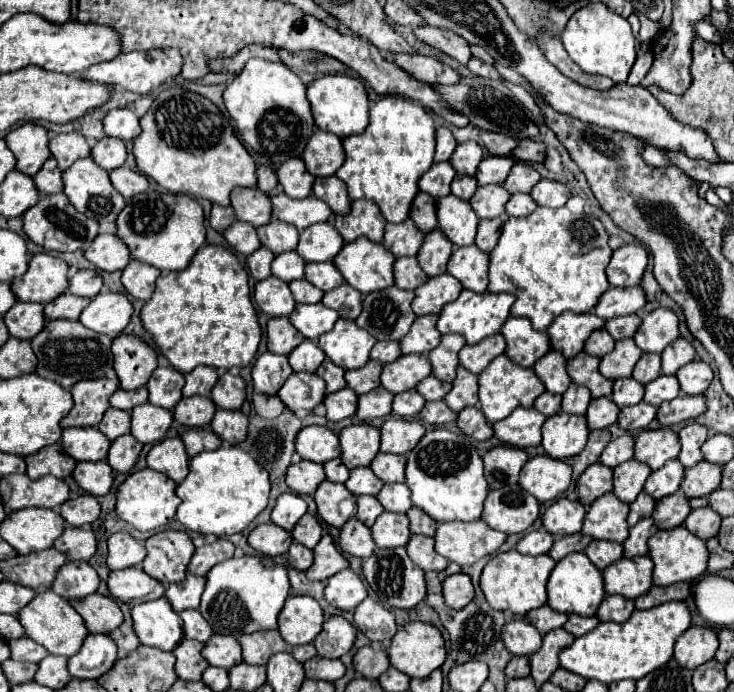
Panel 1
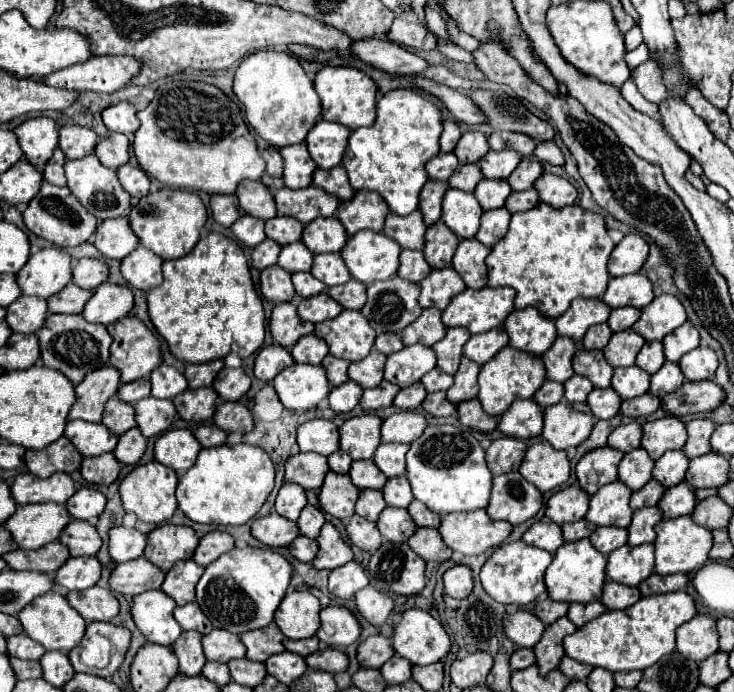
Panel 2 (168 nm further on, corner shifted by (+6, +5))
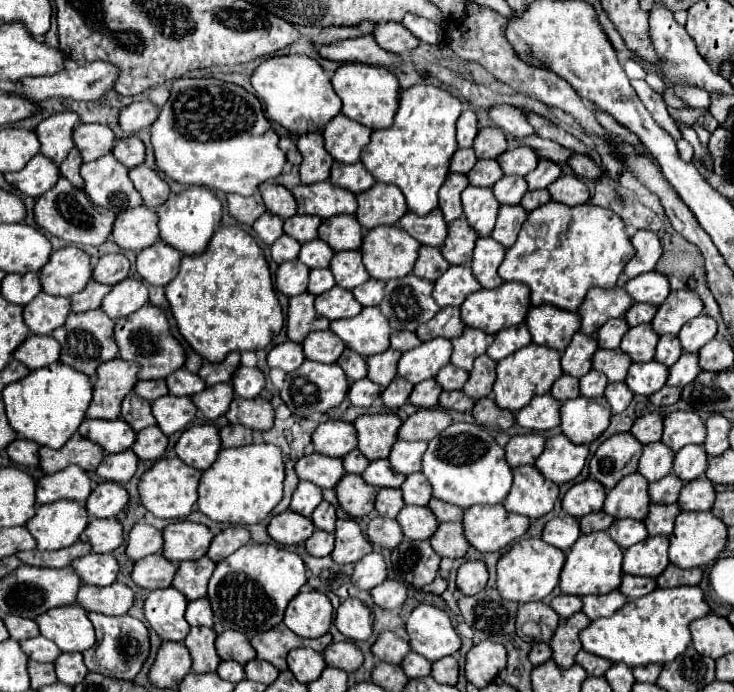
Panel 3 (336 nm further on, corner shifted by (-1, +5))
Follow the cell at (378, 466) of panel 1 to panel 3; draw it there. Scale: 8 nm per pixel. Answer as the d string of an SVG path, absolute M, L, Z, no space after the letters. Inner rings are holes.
M397 440L391 448L391 454L389 454L389 462L391 462L391 468L399 474L413 474L413 472L419 472L421 466L421 456L423 452L427 450L427 442L405 442L405 440Z

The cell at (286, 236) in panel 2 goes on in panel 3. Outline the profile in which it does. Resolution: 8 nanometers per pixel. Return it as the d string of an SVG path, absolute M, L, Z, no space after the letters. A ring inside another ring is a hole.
M295 214L291 218L285 220L283 224L283 232L291 238L295 238L297 242L305 244L309 240L317 238L317 228L321 224L321 218L315 216L307 216L307 214Z

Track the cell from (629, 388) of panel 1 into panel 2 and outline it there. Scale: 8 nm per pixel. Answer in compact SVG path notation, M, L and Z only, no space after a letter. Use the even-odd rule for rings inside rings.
M638 366L616 368L612 376L612 388L620 394L622 400L630 400L648 392L650 374L640 370Z

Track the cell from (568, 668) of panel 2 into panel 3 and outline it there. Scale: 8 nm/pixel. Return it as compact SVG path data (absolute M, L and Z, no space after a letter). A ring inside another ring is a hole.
M581 650L577 656L575 656L575 662L589 674L589 676L603 676L611 662L607 662L605 658L595 658L593 654L587 654L585 650Z

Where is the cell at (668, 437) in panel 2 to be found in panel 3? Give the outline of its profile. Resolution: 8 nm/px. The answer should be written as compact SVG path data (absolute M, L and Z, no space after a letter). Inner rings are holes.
M671 412L663 418L663 438L661 442L679 450L687 444L701 444L705 440L705 422L695 412Z

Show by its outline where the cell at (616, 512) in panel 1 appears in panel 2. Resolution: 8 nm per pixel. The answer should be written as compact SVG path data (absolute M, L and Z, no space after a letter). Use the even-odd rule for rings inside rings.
M620 480L602 486L590 500L590 510L586 514L586 520L594 522L596 526L626 528L628 522L632 520L630 494L632 490L622 486Z

